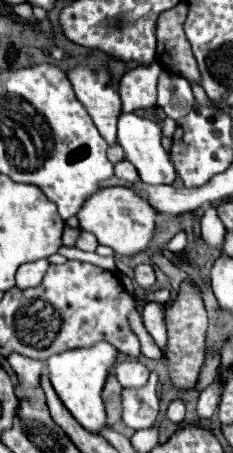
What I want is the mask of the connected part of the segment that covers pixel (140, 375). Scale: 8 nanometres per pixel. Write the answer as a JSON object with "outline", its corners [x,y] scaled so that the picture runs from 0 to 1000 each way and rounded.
{"outline":[[[524,797],[489,810],[498,837],[524,854],[609,854],[635,841],[635,815],[592,797]]]}

